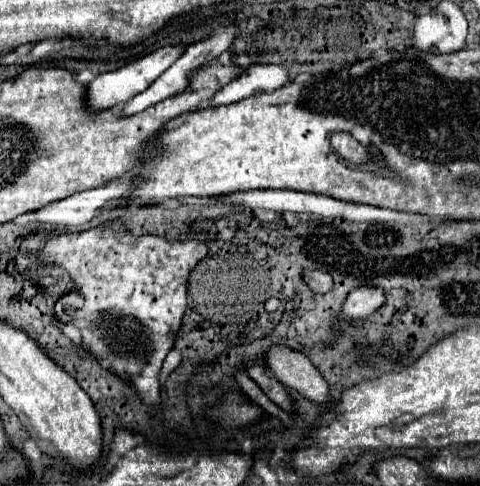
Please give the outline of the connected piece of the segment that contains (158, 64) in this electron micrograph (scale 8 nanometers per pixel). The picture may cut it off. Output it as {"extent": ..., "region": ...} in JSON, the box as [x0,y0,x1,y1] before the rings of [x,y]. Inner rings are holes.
{"extent":[88,43,186,111],"region":[[[178,43],[178,45],[166,45],[156,49],[154,53],[148,53],[144,57],[132,59],[128,61],[124,67],[108,71],[108,73],[100,73],[94,81],[88,83],[88,107],[92,107],[94,111],[100,111],[104,107],[116,107],[126,103],[132,95],[138,95],[140,91],[144,91],[152,81],[156,81],[182,53],[184,53],[186,45]]]}

